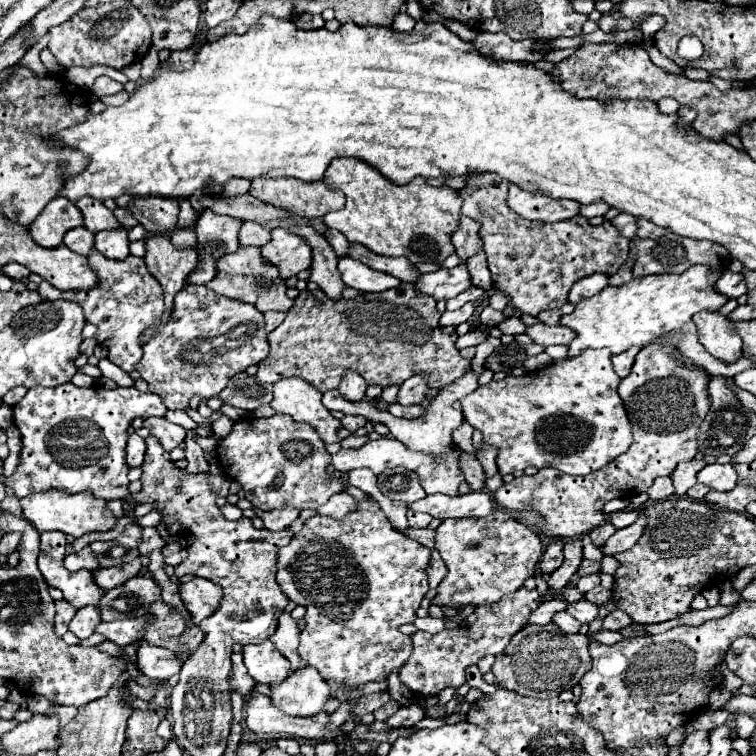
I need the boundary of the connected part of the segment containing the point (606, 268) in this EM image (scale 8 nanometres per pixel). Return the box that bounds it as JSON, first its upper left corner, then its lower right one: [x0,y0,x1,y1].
[459,172,629,316]

